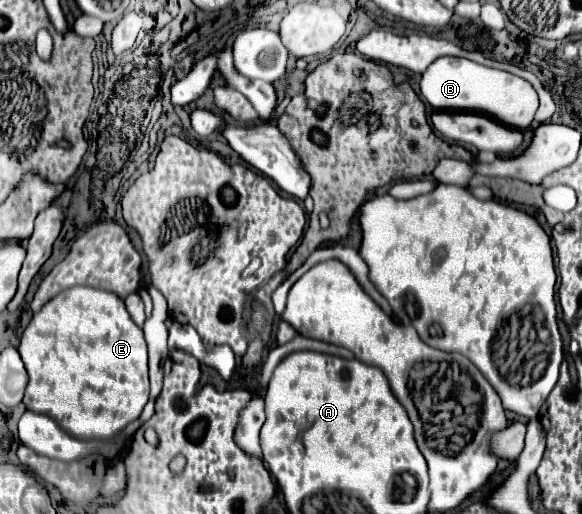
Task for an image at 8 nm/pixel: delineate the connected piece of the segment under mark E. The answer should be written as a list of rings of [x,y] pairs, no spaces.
[[[68,288],[54,296],[21,335],[18,352],[24,358],[30,382],[24,406],[32,412],[50,416],[66,434],[80,440],[110,440],[134,422],[149,400],[148,358],[142,326],[136,326],[126,310],[126,298],[98,288]]]

